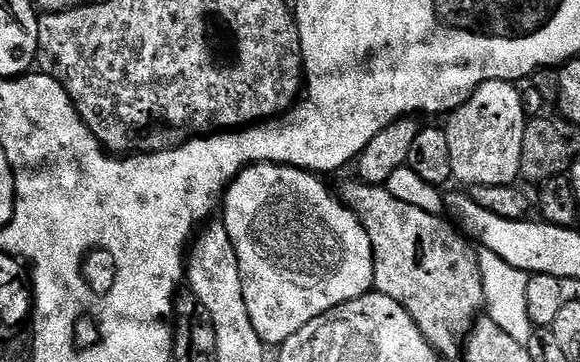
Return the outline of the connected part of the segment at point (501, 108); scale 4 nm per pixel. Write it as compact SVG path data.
M489 81L449 114L444 128L452 154L452 178L459 186L512 185L520 177L520 151L528 118L517 84Z

